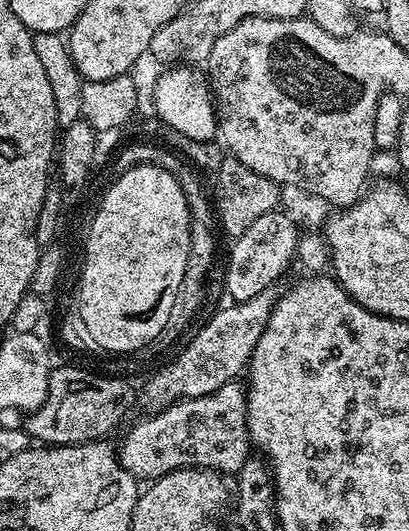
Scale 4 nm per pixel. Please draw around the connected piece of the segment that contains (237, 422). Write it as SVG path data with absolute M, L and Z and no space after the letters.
M234 380L223 384L215 392L198 398L183 398L173 402L162 410L149 412L146 418L141 418L125 434L121 446L119 442L119 457L121 467L138 480L156 480L165 474L176 470L196 468L198 470L215 470L222 476L236 476L239 468L251 457L251 443L247 432L247 400L246 387L240 386L240 381Z

